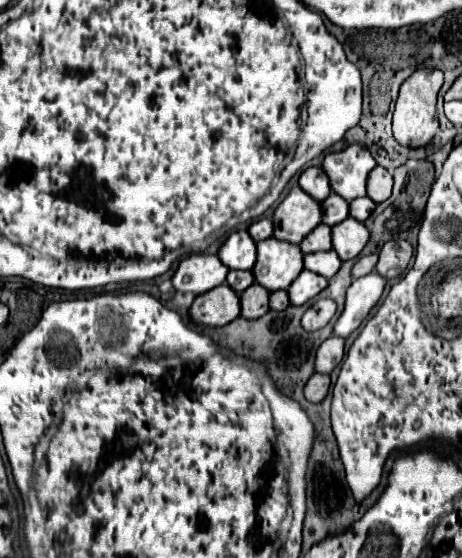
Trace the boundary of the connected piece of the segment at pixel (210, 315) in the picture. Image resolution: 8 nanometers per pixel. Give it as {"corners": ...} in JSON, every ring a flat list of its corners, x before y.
{"corners":[[222,283,220,287,206,291,204,295,198,295,188,313,190,321,196,325,222,327,240,315,240,299,236,291]]}

